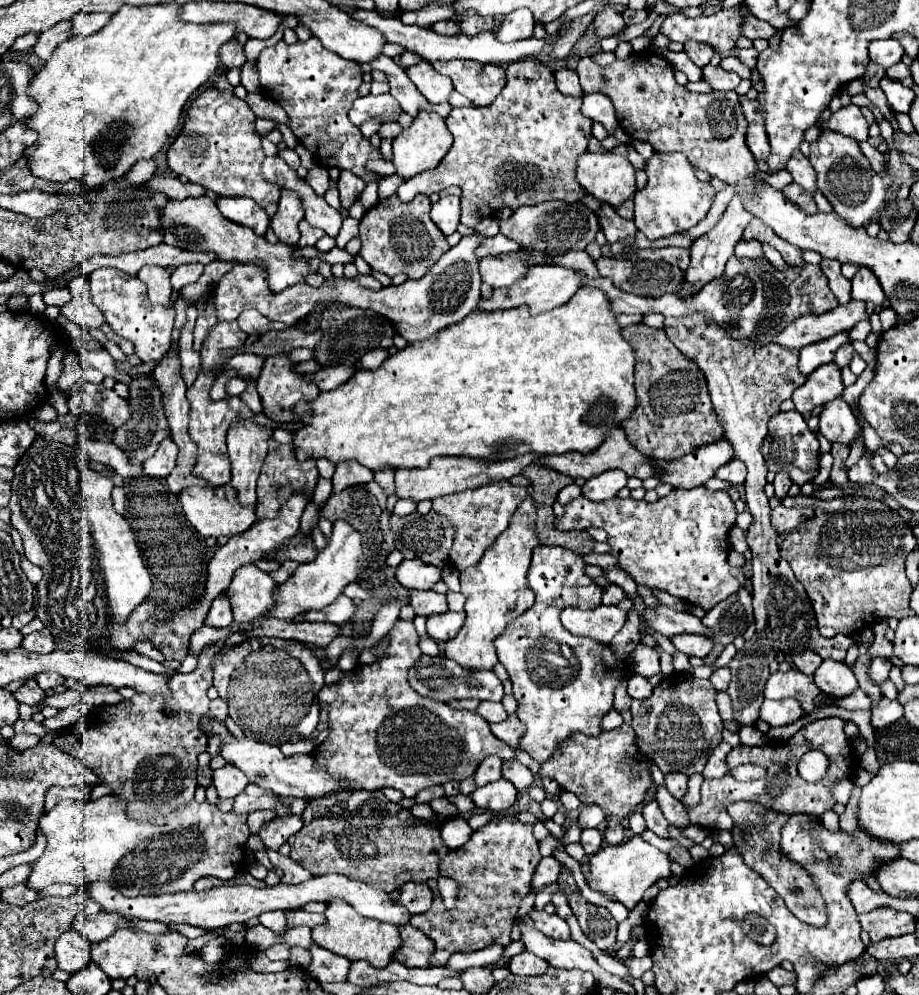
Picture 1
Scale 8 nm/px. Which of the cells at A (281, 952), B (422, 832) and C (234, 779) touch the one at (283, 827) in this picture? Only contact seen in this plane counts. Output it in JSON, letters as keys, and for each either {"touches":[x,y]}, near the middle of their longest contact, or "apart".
{"A":"apart","B":{"touches":[298,831]},"C":"apart"}

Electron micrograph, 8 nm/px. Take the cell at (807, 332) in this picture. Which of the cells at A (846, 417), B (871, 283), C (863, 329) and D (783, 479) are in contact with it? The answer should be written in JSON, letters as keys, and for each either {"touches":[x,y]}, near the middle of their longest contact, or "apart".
{"A":"apart","B":{"touches":[859,300]},"C":{"touches":[858,322]},"D":"apart"}

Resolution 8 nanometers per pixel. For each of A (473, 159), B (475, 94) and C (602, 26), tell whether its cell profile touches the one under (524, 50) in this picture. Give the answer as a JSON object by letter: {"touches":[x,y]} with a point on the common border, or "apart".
{"A":{"touches":[521,59]},"B":{"touches":[469,59]},"C":"apart"}

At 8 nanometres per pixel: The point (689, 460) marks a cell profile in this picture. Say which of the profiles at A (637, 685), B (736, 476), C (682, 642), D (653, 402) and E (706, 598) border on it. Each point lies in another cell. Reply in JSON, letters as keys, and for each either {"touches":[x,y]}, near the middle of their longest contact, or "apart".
{"A":"apart","B":{"touches":[724,464]},"C":"apart","D":{"touches":[687,452]},"E":{"touches":[689,488]}}

